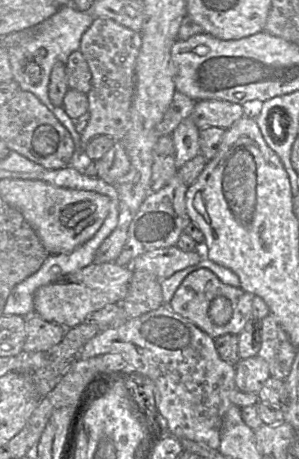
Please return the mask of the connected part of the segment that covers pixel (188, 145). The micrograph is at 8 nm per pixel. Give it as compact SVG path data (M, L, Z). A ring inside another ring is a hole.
M189 117L183 119L172 132L171 137L175 146L175 166L177 169L200 154L199 132L200 129Z

